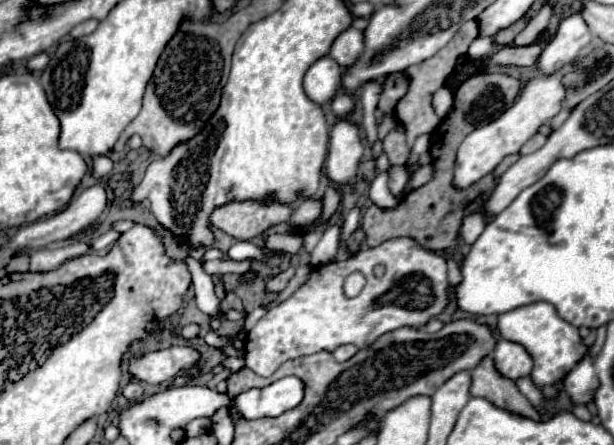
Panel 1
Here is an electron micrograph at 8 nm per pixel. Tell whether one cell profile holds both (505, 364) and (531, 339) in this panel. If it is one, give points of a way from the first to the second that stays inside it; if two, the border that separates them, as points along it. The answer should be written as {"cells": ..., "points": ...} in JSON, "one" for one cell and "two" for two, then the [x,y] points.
{"cells":"two","points":[[500,337],[506,339],[506,341],[520,343],[520,345],[526,348],[526,351],[534,360],[530,376]]}

